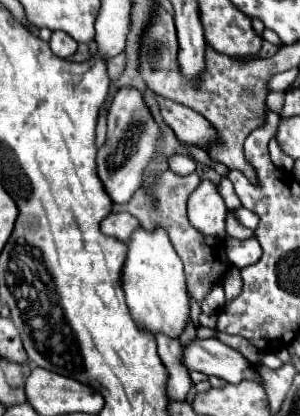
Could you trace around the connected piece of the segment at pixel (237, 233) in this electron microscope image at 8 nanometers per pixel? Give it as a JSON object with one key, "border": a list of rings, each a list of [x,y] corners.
{"border":[[[231,211],[226,216],[226,235],[227,237],[235,237],[235,239],[247,239],[253,236],[253,230],[243,227],[235,218]]]}

